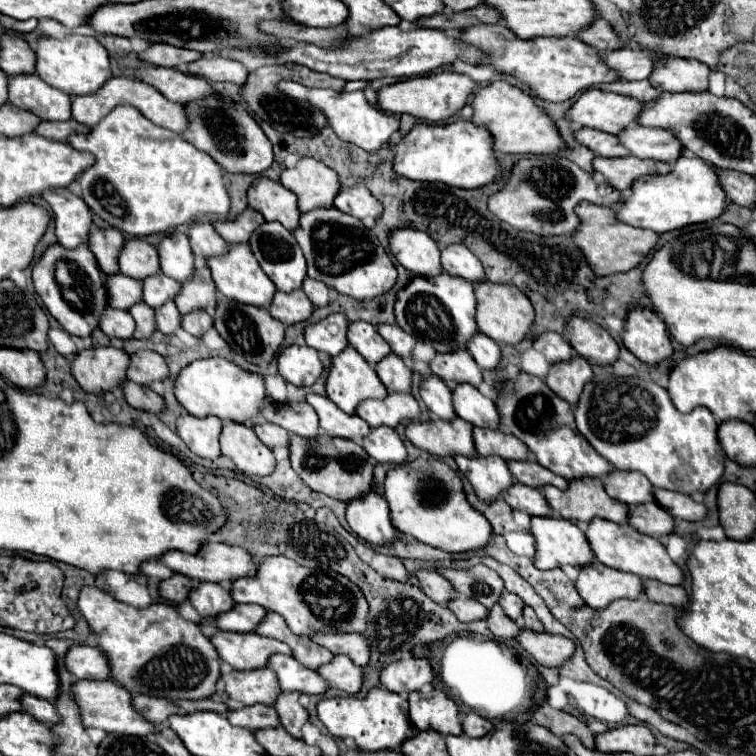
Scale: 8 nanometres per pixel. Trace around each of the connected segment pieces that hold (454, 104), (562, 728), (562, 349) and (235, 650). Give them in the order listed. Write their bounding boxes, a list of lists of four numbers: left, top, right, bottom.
[[379,72,477,124],[533,704,595,748],[533,332,575,364],[211,632,293,670]]

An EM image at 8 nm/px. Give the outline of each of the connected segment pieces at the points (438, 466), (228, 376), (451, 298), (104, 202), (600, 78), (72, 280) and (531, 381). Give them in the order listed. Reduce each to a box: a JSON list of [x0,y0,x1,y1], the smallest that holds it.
[[385,456,489,552],[173,358,269,422],[395,272,477,352],[69,106,231,236],[459,26,619,102],[33,244,107,336],[495,370,613,480]]

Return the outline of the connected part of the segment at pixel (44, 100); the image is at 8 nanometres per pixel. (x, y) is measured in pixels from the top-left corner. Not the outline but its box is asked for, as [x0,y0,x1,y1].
[9,74,71,120]

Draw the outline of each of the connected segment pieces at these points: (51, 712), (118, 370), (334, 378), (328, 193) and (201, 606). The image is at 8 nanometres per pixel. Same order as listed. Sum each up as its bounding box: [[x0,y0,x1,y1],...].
[[23,694,61,726],[71,346,129,392],[325,346,387,414],[281,158,339,212],[191,584,235,620]]

